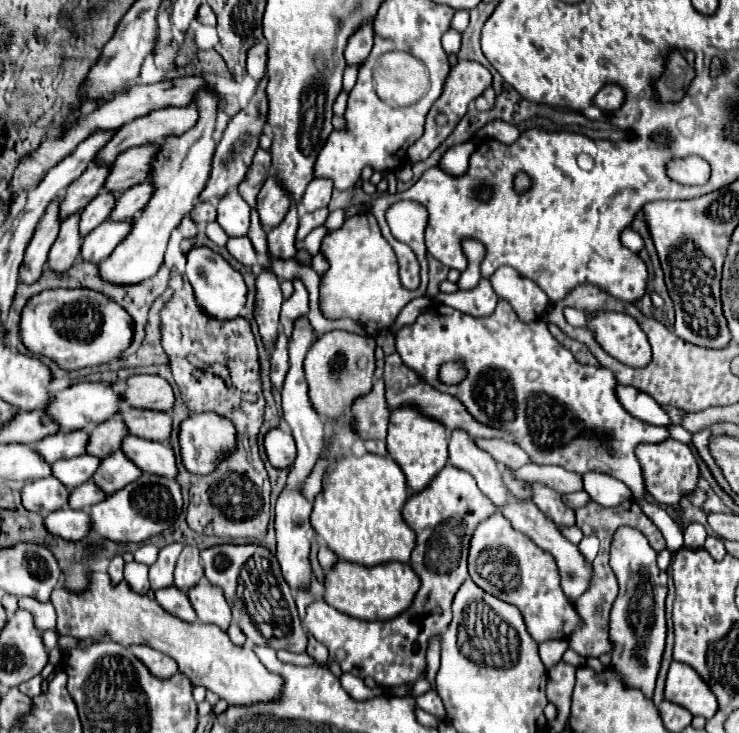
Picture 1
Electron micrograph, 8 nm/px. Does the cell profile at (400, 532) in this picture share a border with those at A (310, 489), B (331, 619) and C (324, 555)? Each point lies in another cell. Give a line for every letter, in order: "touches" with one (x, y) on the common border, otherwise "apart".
A: touches (322, 481)
B: touches (408, 529)
C: touches (329, 548)

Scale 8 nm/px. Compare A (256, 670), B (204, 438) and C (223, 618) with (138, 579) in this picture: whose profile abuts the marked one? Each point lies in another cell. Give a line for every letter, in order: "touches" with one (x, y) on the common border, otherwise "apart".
A: touches (131, 589)
B: apart
C: apart

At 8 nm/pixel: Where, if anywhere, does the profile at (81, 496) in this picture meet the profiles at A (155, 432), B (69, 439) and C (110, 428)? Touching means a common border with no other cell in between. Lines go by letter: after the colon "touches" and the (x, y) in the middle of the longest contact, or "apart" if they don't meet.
A: apart
B: apart
C: apart

